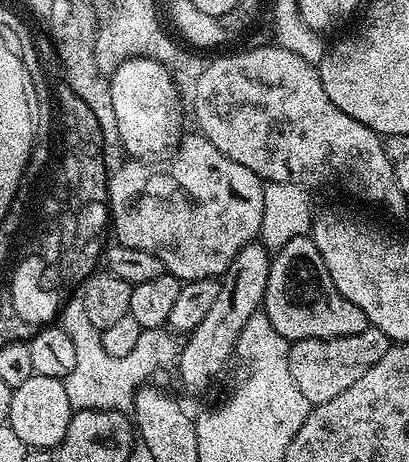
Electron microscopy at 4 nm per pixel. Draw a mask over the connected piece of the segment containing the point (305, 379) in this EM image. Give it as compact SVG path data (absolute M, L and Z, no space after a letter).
M368 325L366 330L357 332L357 336L341 336L340 338L310 338L291 343L289 352L289 372L293 372L293 380L297 388L301 388L301 396L312 404L320 406L325 400L333 400L333 396L341 396L345 388L350 388L381 356L385 356L389 339L376 326Z

